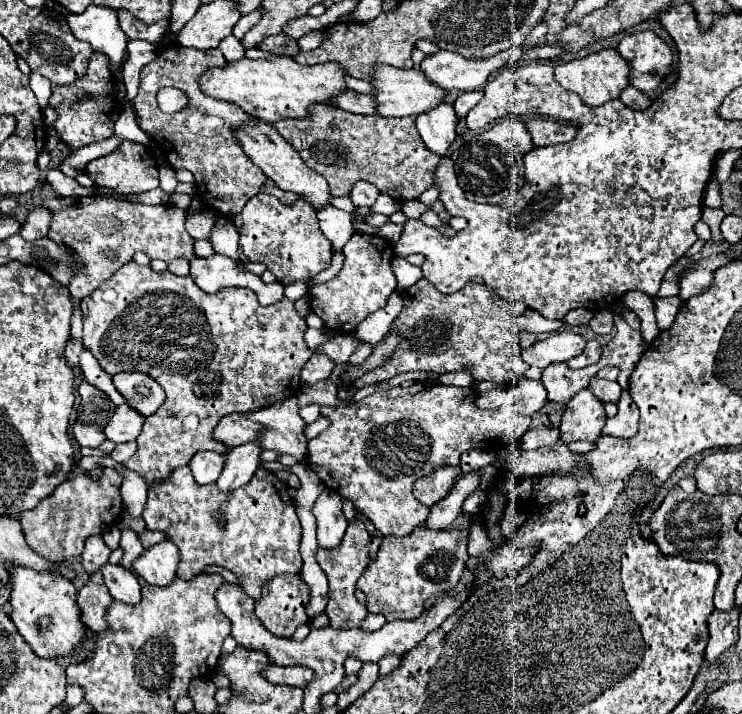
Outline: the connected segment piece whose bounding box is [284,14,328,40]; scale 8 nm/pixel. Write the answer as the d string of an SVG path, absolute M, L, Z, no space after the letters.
M300 16L300 18L296 18L296 20L290 20L286 26L284 26L284 34L288 34L288 36L292 36L294 40L298 40L300 36L304 36L304 34L308 34L308 32L312 32L312 30L318 30L318 32L322 32L324 28L328 26L328 18L314 18L314 16Z

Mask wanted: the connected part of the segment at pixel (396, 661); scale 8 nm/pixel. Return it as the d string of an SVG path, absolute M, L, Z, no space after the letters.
M388 654L380 660L380 676L384 674L390 674L396 666L400 666L400 658L396 654Z

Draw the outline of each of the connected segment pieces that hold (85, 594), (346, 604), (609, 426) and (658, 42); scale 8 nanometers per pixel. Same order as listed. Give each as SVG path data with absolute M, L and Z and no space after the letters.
M96 572L92 578L84 584L84 588L78 592L78 606L82 610L84 624L92 632L104 632L108 628L108 622L104 620L108 606L112 604L108 588L102 580L102 574Z
M358 512L358 518L354 522L348 524L344 542L340 546L336 546L336 550L320 550L318 548L318 562L320 568L326 572L328 576L328 606L326 606L326 616L330 618L330 626L332 628L356 628L358 622L362 622L362 618L366 618L368 610L364 604L360 604L354 598L354 590L356 590L356 580L360 578L360 574L366 570L366 566L374 560L378 548L380 548L382 536L376 534L376 528L368 522L368 518L364 518Z
M622 390L622 398L618 402L618 414L614 418L608 418L602 434L616 438L632 438L638 432L638 418L640 418L638 406L630 398L628 390Z
M634 32L616 48L630 64L630 84L640 92L656 90L672 72L672 48L654 32Z

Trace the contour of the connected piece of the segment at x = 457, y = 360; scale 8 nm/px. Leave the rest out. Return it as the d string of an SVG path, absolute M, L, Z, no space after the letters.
M420 278L404 292L404 308L388 330L398 332L402 342L388 362L354 380L354 388L380 384L396 374L412 370L444 374L460 368L470 368L474 372L474 380L508 384L512 378L522 376L528 368L520 356L520 330L516 330L516 318L524 310L524 304L496 296L486 284L468 282L456 294L442 294L426 278Z

